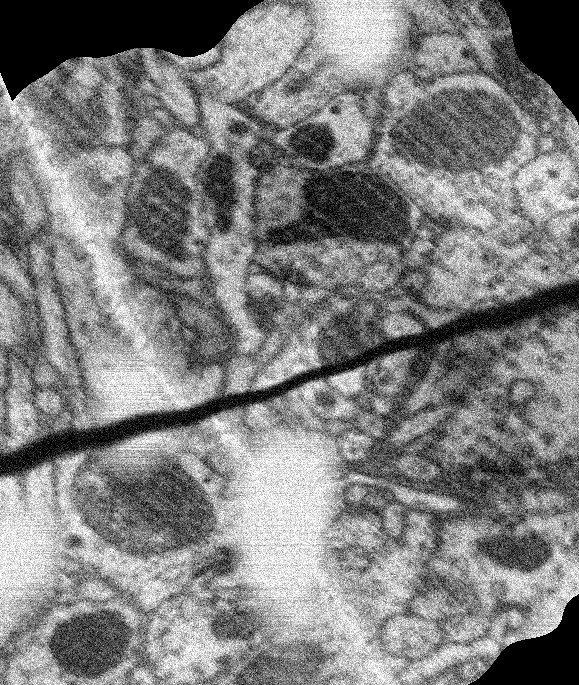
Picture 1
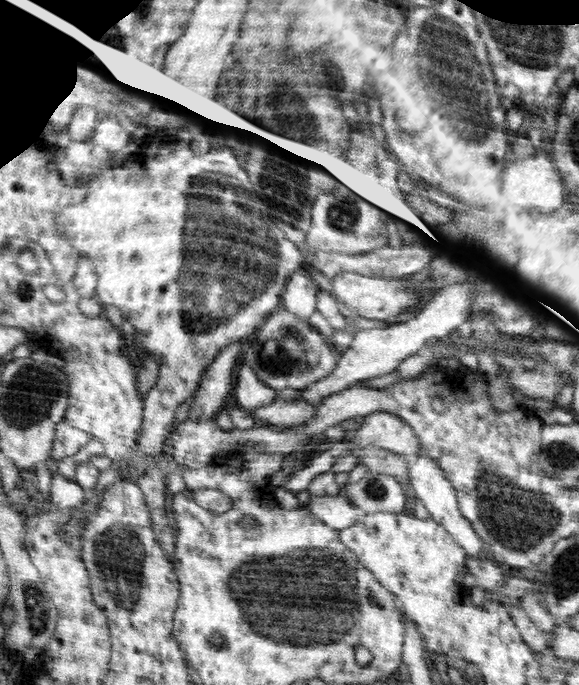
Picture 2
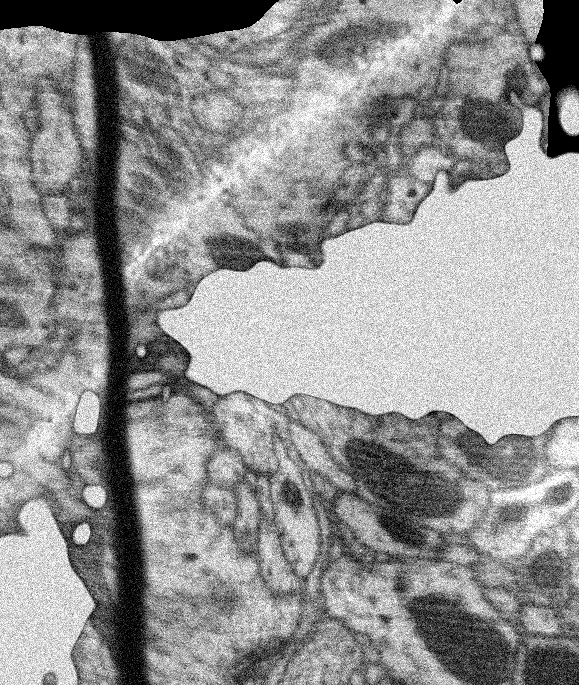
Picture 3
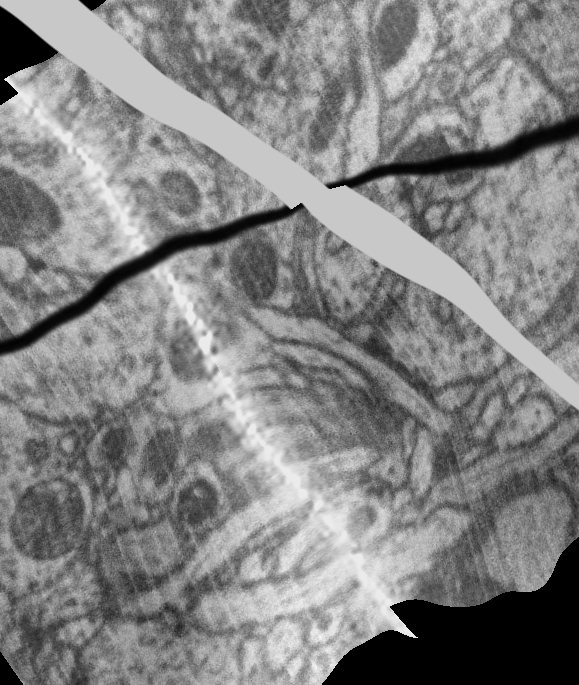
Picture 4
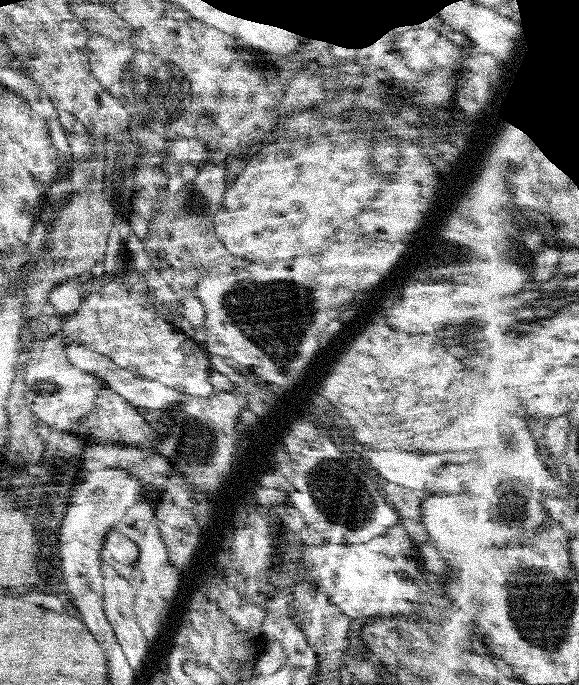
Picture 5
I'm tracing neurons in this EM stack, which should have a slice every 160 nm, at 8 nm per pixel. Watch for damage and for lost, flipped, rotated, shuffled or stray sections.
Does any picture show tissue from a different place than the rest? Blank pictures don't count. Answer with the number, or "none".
none

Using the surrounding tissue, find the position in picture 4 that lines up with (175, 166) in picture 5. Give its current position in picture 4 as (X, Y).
(102, 475)

